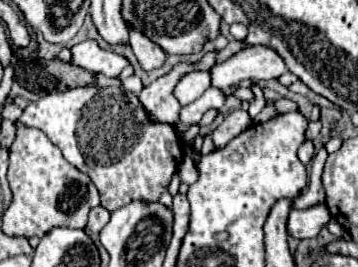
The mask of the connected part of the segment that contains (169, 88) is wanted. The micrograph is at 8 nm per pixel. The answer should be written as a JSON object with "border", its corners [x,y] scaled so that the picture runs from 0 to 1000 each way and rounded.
{"border":[[[581,191],[564,206],[559,228],[536,228],[536,236],[503,228],[480,251],[480,266],[441,288],[413,326],[402,326],[402,341],[385,363],[391,363],[397,393],[408,401],[413,431],[425,446],[441,446],[447,461],[486,468],[486,453],[497,453],[503,408],[508,408],[508,393],[486,363],[486,326],[497,318],[497,303],[514,281],[525,281],[536,266],[581,266],[603,236],[603,206],[609,206],[609,191]]]}

